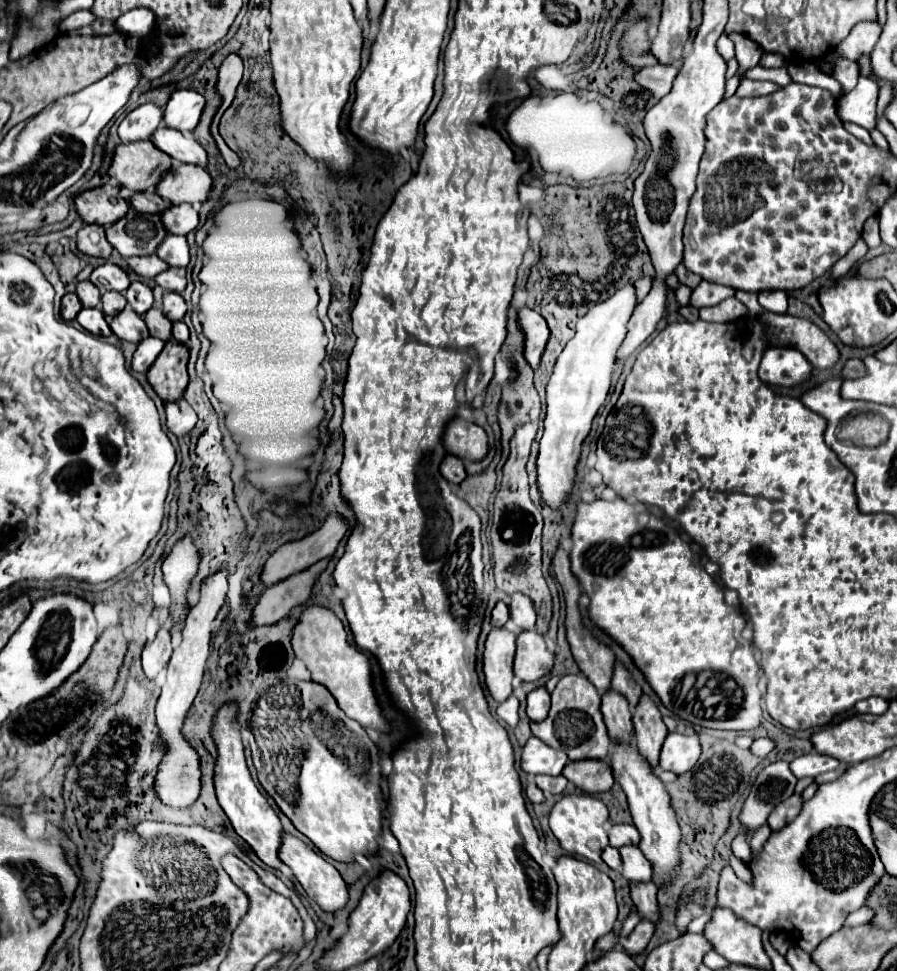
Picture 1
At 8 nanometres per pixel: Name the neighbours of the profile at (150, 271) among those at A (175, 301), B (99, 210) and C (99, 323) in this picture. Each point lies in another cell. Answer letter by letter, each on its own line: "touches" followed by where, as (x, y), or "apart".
A: apart
B: apart
C: apart

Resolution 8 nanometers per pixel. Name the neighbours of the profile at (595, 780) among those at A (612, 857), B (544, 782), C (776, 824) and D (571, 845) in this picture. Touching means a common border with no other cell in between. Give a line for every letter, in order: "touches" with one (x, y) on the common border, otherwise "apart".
A: apart
B: touches (566, 779)
C: apart
D: touches (586, 792)

